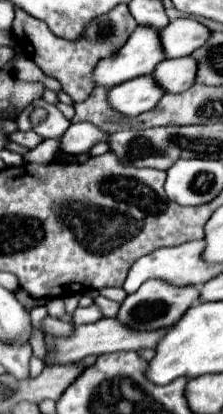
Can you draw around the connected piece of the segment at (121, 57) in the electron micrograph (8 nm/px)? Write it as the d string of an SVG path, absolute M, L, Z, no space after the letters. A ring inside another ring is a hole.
M137 27L127 43L111 57L101 59L91 75L95 87L111 89L117 83L149 75L165 55L159 43L159 31L153 27Z

